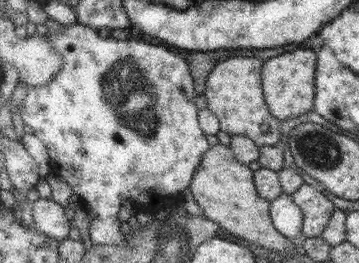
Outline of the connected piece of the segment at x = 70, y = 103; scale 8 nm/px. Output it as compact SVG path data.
M79 22L65 26L63 33L48 33L46 37L51 48L63 59L63 68L44 87L28 87L27 96L22 102L21 119L33 128L35 137L39 137L45 143L52 163L50 165L52 173L59 175L63 181L67 181L74 193L87 203L88 212L93 213L93 216L87 218L90 222L89 236L94 245L127 244L127 239L121 232L121 221L117 218L121 205L128 199L139 210L157 211L161 207L179 203L177 197L182 197L183 191L189 187L204 154L211 147L198 121L198 109L195 101L200 92L194 84L187 61L171 48L150 45L149 43L143 43L143 41L135 41L135 39L114 39L111 36L105 39L99 31Z

